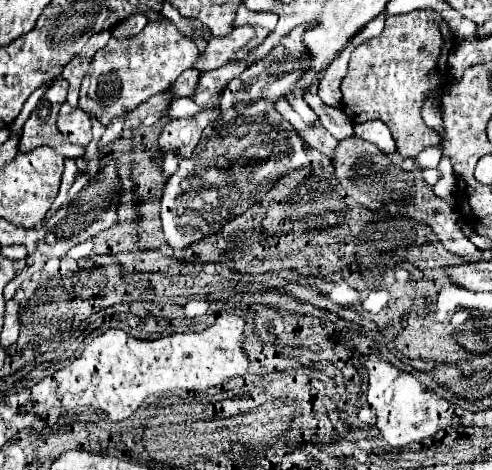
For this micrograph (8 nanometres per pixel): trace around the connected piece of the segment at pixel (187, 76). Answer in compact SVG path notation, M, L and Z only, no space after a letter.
M194 68L192 70L184 70L184 74L180 74L178 82L174 82L170 86L170 92L176 94L176 96L190 96L192 90L196 88L196 78L198 76L200 76L200 72L194 70Z

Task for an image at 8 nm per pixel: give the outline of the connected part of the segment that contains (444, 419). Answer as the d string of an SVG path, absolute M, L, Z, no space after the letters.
M372 348L372 354L364 364L368 370L368 404L376 410L376 428L382 432L382 438L390 446L404 448L410 442L432 438L440 430L448 430L448 422L462 422L466 426L472 426L476 414L470 412L470 408L460 408L454 402L438 398L434 392L426 392L416 376L388 364L378 350Z

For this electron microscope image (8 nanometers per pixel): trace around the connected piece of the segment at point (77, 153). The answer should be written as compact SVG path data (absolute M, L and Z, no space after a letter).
M58 78L24 124L22 152L30 152L38 146L50 146L66 158L82 157L84 147L72 146L70 142L60 140L60 130L56 128L58 110L66 102L66 94L68 94L68 82L64 78Z

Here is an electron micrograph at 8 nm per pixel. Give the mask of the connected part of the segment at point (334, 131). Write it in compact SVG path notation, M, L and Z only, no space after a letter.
M316 94L314 96L306 96L306 102L312 106L312 110L318 114L320 118L320 124L324 128L328 128L328 132L338 138L338 140L344 140L344 138L350 138L354 136L354 126L352 126L352 120L340 110L340 108L330 108L326 106Z

